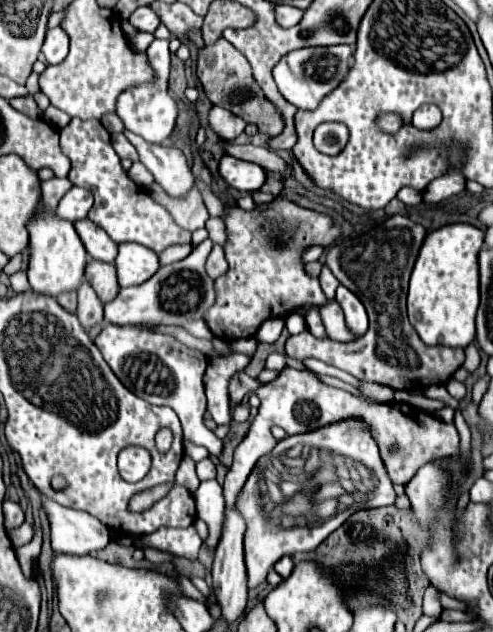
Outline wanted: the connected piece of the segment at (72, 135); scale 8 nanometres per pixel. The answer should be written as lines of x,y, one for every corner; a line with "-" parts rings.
72,118
68,126
60,130
60,148
70,158
70,182
82,186
94,194
94,206
88,212
88,218
98,224
114,242
138,242
156,254
174,244
192,244
192,234
180,230
172,216
160,208
160,204
148,198
148,192
142,186
136,186
126,170
120,166
120,158
110,144
108,130
100,120
80,120

